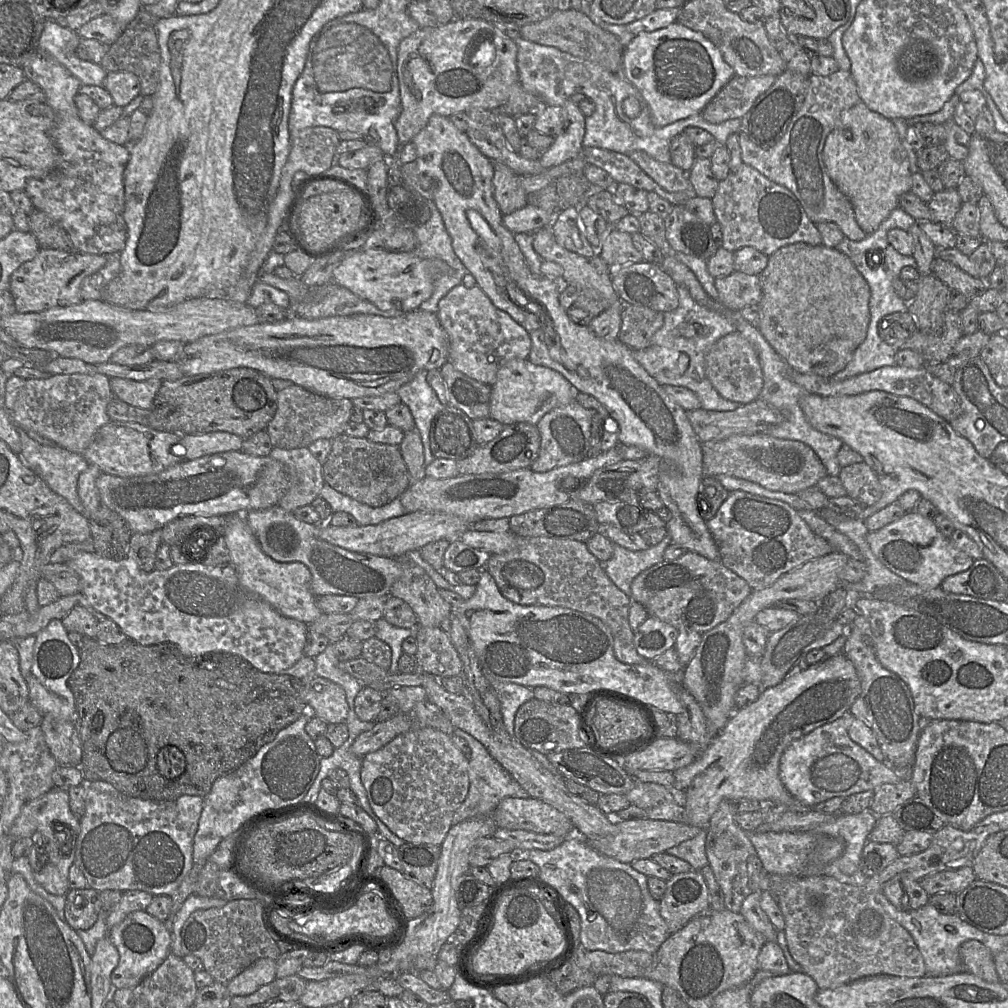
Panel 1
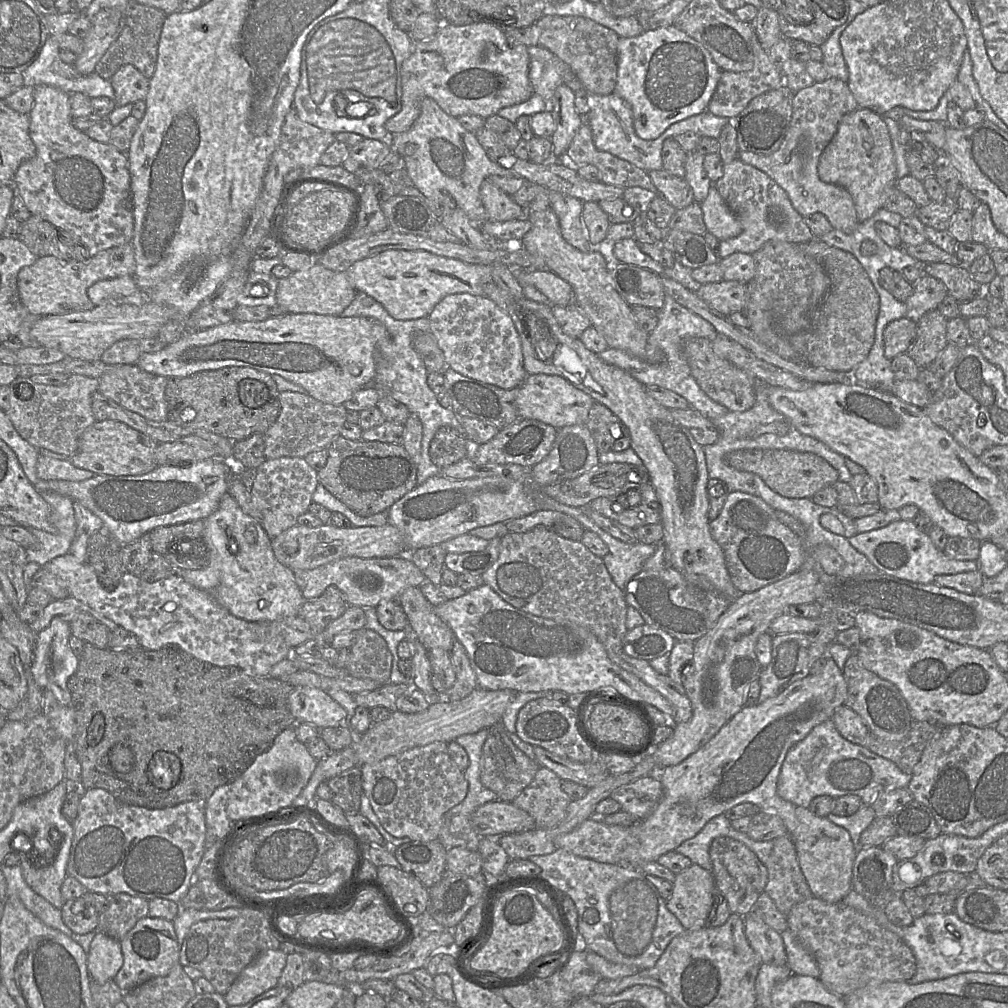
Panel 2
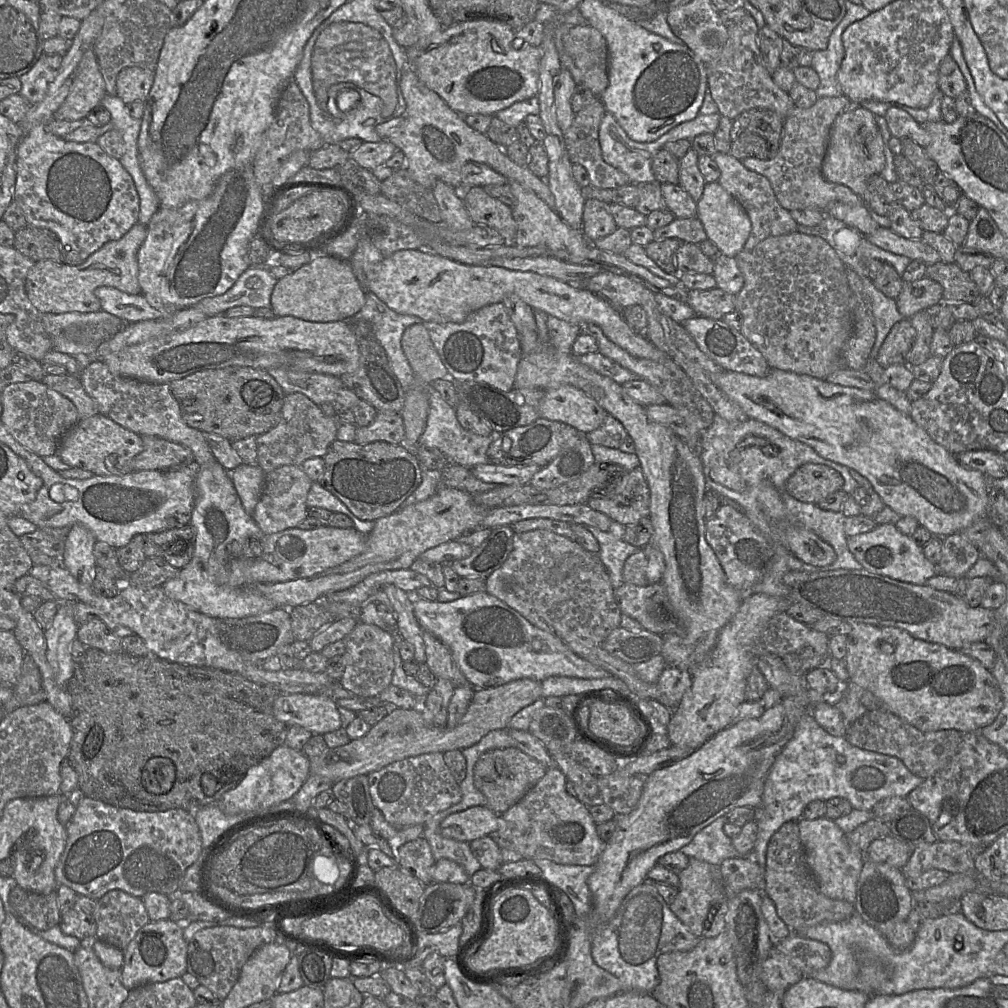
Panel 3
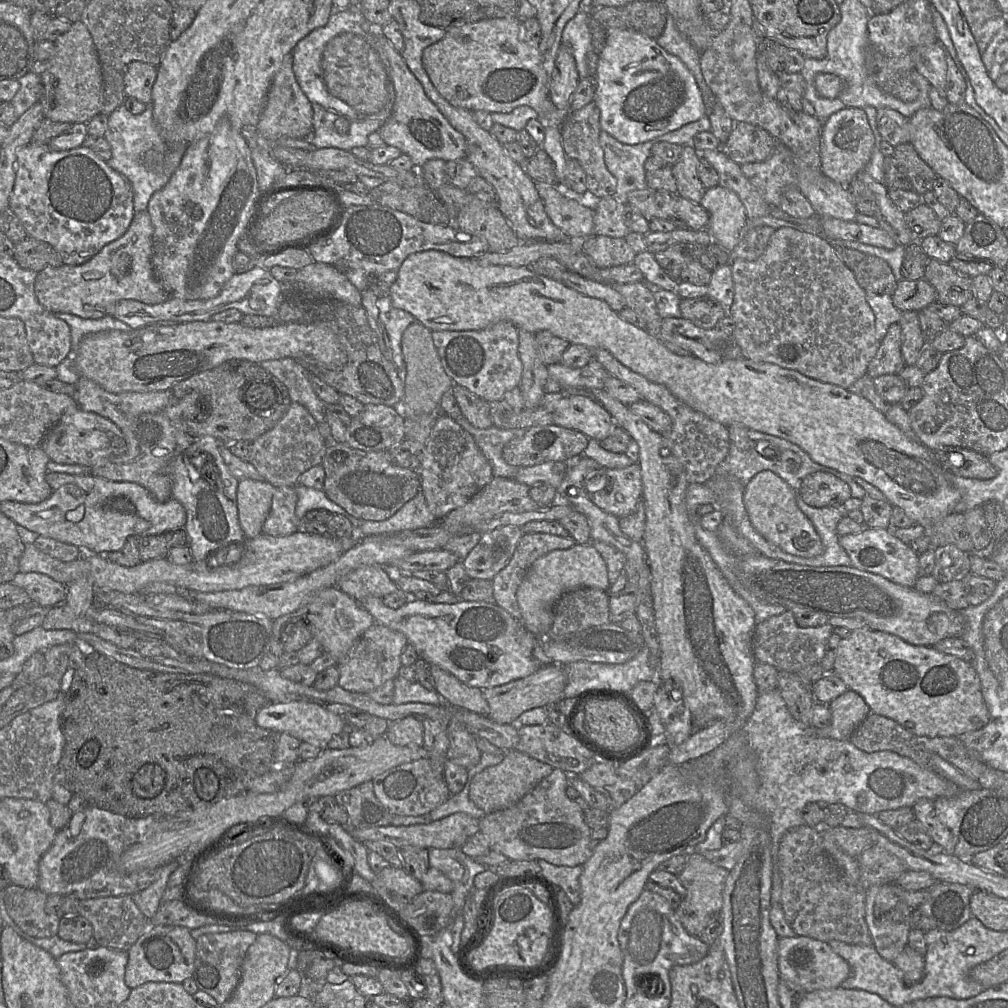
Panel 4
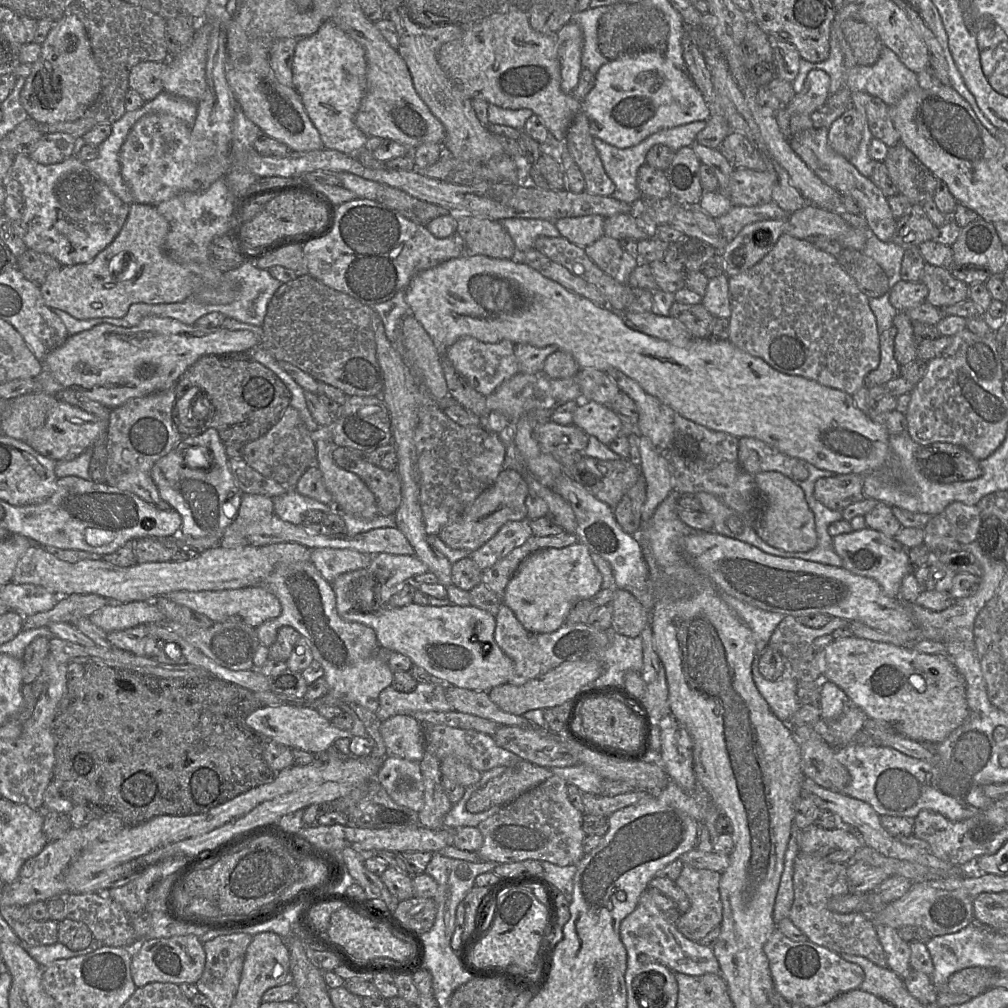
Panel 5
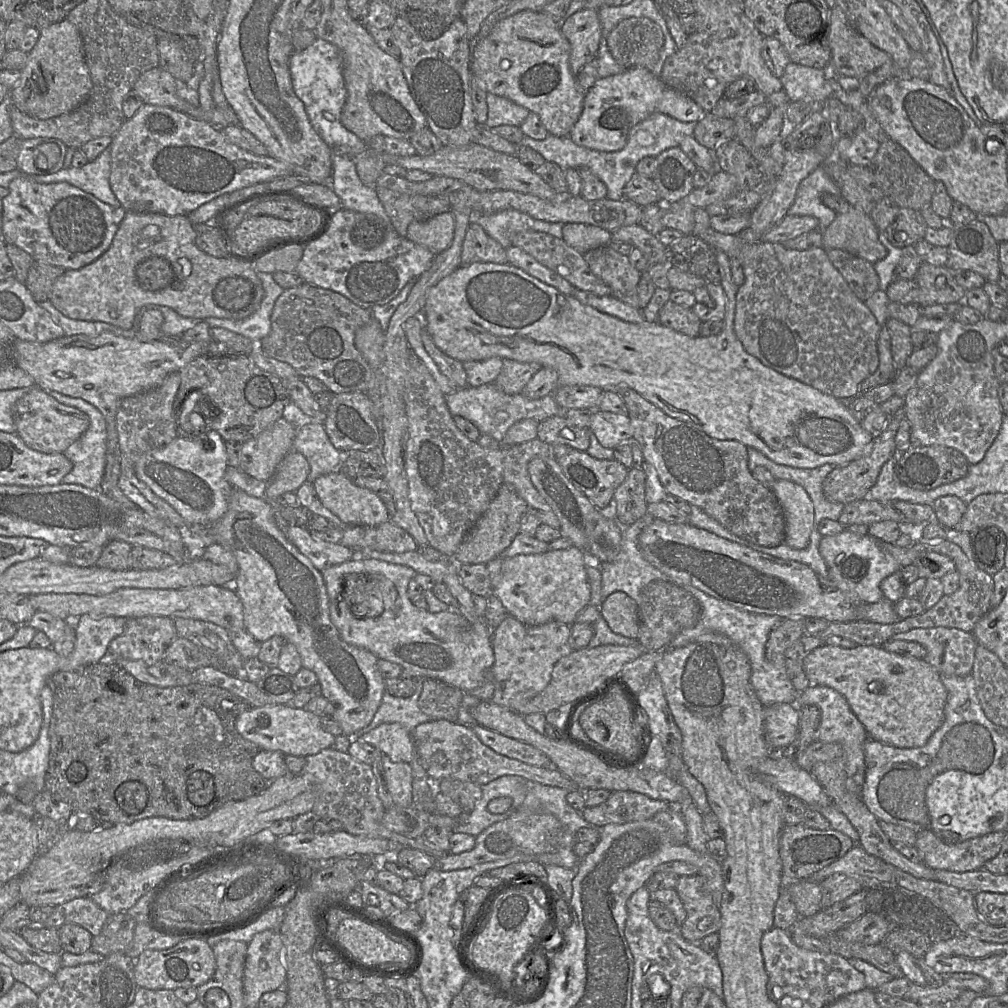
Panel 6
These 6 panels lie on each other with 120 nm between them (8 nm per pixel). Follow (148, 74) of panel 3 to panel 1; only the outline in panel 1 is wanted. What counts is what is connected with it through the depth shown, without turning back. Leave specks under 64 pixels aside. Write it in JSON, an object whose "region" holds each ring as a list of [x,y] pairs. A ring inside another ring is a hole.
{"region":[[[108,72],[102,85],[113,99],[113,105],[124,108],[141,92],[139,78],[132,72]]]}

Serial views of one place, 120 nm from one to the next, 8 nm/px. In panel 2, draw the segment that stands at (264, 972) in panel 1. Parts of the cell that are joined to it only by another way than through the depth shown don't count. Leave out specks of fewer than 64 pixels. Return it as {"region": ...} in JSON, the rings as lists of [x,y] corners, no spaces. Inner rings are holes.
{"region":[[[280,949],[266,950],[255,957],[234,980],[224,999],[228,1006],[244,1005],[278,985],[286,965],[287,954]]]}

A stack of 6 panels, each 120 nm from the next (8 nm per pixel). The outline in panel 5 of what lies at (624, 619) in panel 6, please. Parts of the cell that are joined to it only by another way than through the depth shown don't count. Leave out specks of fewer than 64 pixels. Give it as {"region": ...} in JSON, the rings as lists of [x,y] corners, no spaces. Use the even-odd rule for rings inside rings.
{"region":[[[616,589],[612,601],[611,628],[617,634],[636,638],[650,623],[650,613],[628,591]]]}

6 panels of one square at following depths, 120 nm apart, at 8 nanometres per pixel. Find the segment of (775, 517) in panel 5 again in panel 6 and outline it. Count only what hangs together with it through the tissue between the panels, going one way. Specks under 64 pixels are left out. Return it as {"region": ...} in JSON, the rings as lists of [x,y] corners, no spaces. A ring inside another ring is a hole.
{"region":[[[776,479],[771,491],[783,510],[784,543],[796,550],[806,548],[814,523],[814,507],[807,492],[799,484],[784,479]]]}

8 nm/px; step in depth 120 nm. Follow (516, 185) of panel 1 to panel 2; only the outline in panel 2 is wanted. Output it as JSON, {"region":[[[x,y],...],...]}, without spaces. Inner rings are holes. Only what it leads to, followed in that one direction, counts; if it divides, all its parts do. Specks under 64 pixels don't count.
{"region":[[[484,180],[480,187],[480,197],[488,221],[508,221],[520,219],[526,215],[524,209],[509,194],[488,180]]]}

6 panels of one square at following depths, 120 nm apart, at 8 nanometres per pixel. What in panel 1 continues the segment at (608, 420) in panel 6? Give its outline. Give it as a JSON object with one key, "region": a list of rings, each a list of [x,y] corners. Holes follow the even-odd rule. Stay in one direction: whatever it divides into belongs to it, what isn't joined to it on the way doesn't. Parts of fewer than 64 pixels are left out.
{"region":[[[528,358],[512,359],[500,367],[491,386],[489,418],[505,426],[520,422],[536,425],[552,409],[574,401],[578,392],[558,371],[535,365]]]}

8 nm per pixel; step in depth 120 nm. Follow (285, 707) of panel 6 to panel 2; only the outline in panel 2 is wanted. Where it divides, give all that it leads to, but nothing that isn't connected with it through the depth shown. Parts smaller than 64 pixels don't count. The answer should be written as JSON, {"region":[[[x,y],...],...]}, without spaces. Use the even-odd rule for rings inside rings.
{"region":[[[294,687],[289,695],[289,708],[296,722],[305,722],[318,729],[344,724],[346,710],[326,691],[312,687]]]}

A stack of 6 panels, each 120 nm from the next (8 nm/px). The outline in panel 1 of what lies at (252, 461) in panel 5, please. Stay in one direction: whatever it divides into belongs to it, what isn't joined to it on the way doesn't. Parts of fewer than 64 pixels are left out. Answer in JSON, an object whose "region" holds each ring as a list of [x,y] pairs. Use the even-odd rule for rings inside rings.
{"region":[[[297,384],[277,393],[277,411],[265,429],[276,448],[295,449],[308,447],[314,441],[322,438],[333,440],[344,433],[354,408],[349,398],[329,398],[306,390]]]}

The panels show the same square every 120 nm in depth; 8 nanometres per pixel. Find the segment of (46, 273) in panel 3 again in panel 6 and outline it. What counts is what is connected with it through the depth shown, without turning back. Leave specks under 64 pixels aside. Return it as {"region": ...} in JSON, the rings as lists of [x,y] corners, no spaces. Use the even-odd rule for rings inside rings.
{"region":[[[127,211],[116,231],[112,244],[107,251],[95,261],[82,268],[65,270],[64,273],[54,282],[49,300],[47,301],[52,303],[61,313],[72,319],[106,322],[122,329],[130,329],[133,326],[136,313],[142,307],[147,305],[167,306],[186,318],[215,317],[241,320],[254,313],[260,306],[264,296],[262,283],[258,277],[258,272],[254,268],[254,263],[237,260],[230,255],[225,258],[211,256],[202,251],[196,245],[195,239],[194,226],[188,219],[187,215],[173,216],[153,212]]]}

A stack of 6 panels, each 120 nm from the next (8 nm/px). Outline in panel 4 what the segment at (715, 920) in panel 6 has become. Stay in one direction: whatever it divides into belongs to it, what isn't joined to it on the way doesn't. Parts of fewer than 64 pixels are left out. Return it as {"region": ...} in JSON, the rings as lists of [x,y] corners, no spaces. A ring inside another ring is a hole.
{"region":[[[696,852],[688,854],[685,867],[678,875],[681,884],[686,889],[686,896],[675,912],[678,920],[690,935],[699,937],[720,913],[723,906],[723,890],[729,873],[730,871],[707,860],[704,855]]]}

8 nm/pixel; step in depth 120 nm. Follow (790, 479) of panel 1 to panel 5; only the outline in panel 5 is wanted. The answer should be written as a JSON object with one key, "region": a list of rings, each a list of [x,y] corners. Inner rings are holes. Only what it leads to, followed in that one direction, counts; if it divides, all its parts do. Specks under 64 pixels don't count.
{"region":[[[857,473],[836,474],[816,480],[814,497],[830,510],[844,508],[865,498],[863,482],[865,475]]]}

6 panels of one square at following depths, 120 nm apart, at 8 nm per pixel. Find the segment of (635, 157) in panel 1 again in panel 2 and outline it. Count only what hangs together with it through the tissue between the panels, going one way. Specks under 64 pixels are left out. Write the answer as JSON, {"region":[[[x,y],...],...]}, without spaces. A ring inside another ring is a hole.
{"region":[[[664,169],[649,171],[648,175],[658,193],[676,210],[694,202],[693,190],[684,178],[677,177]]]}

